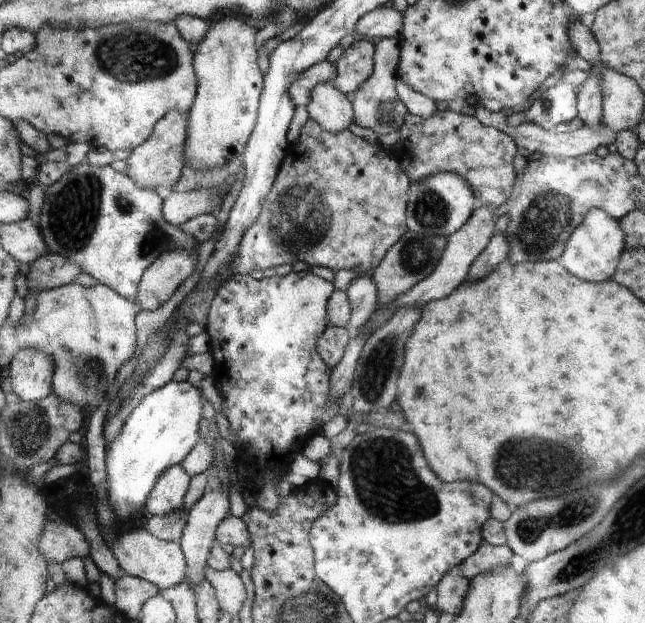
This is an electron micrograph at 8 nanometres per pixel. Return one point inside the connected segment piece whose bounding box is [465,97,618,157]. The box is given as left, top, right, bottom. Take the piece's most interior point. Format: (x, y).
(529, 136)

